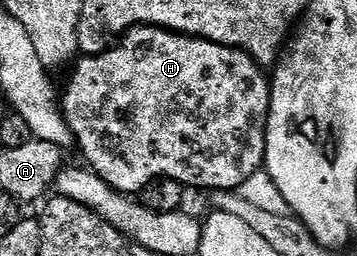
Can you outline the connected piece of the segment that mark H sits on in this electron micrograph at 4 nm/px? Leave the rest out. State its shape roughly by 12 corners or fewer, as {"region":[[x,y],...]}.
{"region":[[135,26],[62,112],[121,194],[234,192],[272,82],[246,51]]}

